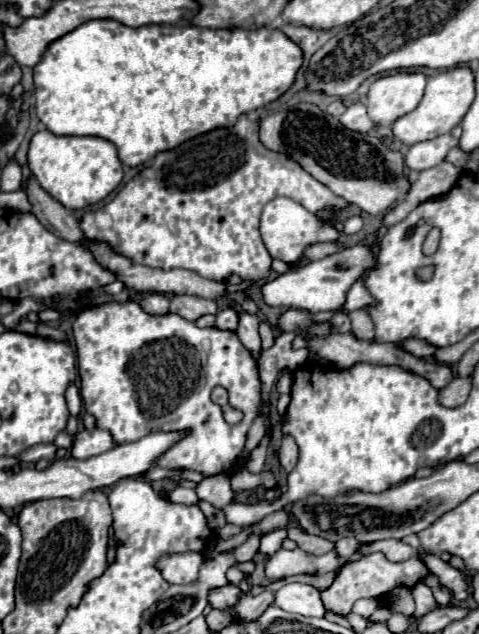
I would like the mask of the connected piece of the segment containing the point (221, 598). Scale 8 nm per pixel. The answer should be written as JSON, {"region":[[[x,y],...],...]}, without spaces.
{"region":[[[227,582],[225,586],[221,588],[213,588],[209,590],[209,604],[211,608],[219,608],[219,610],[225,610],[225,608],[233,608],[237,604],[237,600],[241,598],[241,588],[233,582]]]}

